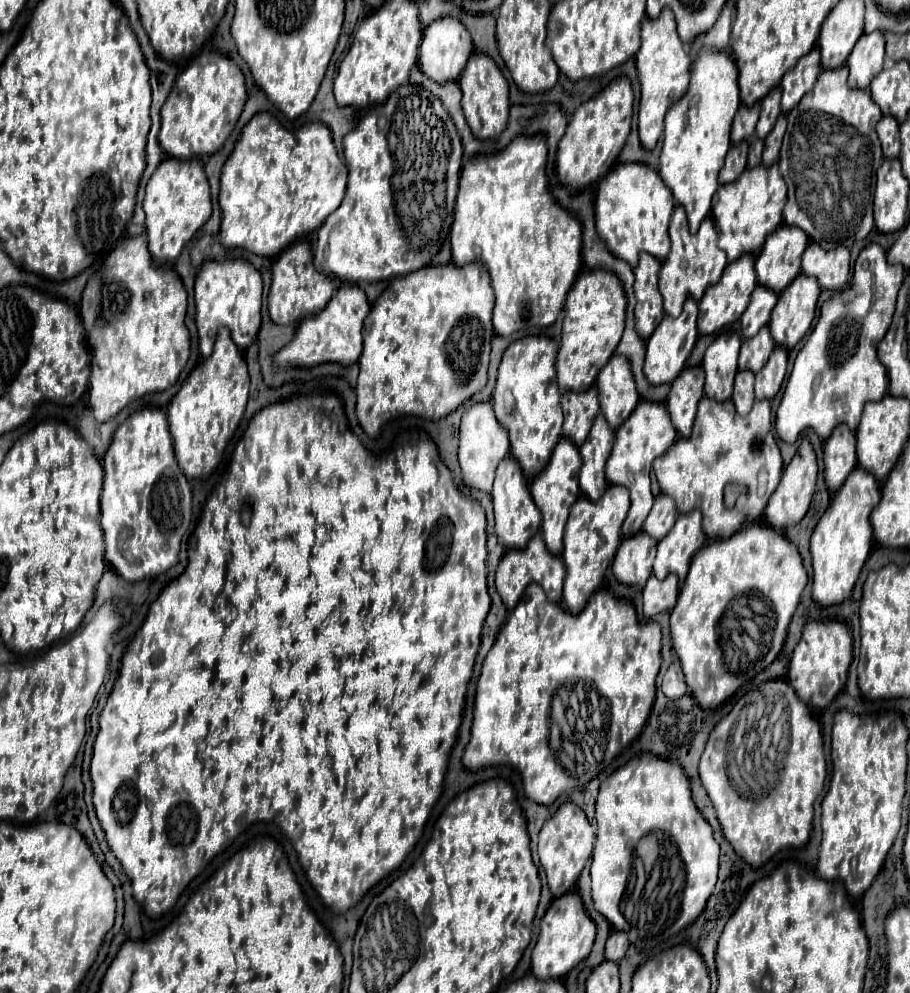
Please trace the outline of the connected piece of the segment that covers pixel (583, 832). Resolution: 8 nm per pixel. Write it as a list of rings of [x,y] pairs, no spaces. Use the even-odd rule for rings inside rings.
[[[573,801],[563,803],[551,819],[545,821],[545,825],[539,831],[539,861],[547,873],[547,883],[553,893],[553,897],[561,897],[563,893],[571,891],[579,879],[581,869],[585,867],[595,841],[595,829],[587,821],[581,807],[577,807]]]

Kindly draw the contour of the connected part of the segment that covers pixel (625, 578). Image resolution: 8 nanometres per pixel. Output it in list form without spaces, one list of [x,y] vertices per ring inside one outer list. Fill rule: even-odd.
[[[639,531],[639,535],[623,539],[611,565],[617,581],[643,587],[647,577],[651,575],[655,551],[657,551],[657,541],[645,531]]]

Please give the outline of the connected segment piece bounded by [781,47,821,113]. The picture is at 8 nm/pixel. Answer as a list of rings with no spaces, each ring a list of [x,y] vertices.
[[[815,47],[811,49],[811,53],[799,59],[793,71],[787,71],[787,75],[783,75],[783,81],[781,81],[783,113],[791,111],[803,99],[803,95],[811,91],[819,73],[821,73],[821,61],[819,61],[819,49]]]

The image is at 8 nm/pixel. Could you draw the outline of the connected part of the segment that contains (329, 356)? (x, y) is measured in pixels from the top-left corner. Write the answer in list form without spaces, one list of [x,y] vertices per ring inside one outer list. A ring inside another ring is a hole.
[[[341,285],[335,291],[335,295],[329,299],[329,303],[325,305],[323,311],[309,315],[299,323],[293,341],[277,353],[275,363],[277,365],[289,363],[289,365],[299,365],[299,367],[301,365],[313,367],[313,365],[325,363],[325,361],[335,361],[341,365],[355,363],[363,349],[363,323],[369,315],[369,309],[371,309],[371,305],[367,301],[363,287]]]

